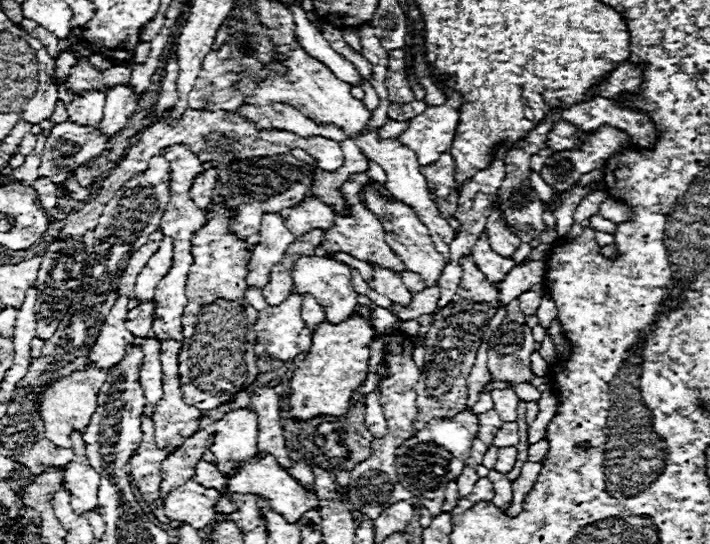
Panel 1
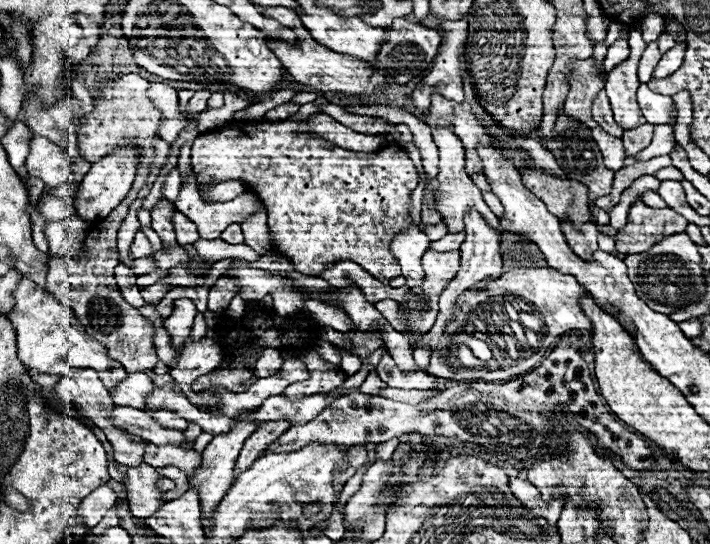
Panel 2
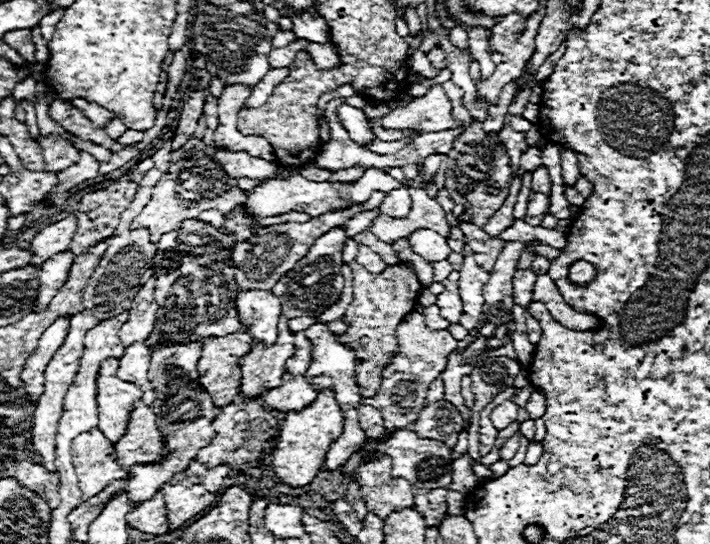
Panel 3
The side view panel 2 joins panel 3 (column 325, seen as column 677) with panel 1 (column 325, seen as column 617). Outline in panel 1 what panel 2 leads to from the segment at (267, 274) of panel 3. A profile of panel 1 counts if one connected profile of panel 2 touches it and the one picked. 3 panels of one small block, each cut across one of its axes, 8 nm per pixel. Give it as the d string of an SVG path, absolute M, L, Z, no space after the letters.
M358 172L358 174L352 174L344 186L342 186L342 194L344 198L348 200L348 206L350 206L350 214L348 216L340 216L336 214L334 216L334 226L330 230L326 230L324 234L324 248L326 250L340 250L340 252L348 252L352 254L354 258L358 260L366 260L366 262L376 262L384 268L390 268L390 270L406 270L406 266L396 258L396 254L388 248L388 244L384 242L384 230L382 230L382 224L378 222L378 218L368 212L364 208L364 204L360 202L358 198L358 192L360 192L360 184L364 184L368 180L368 172Z

